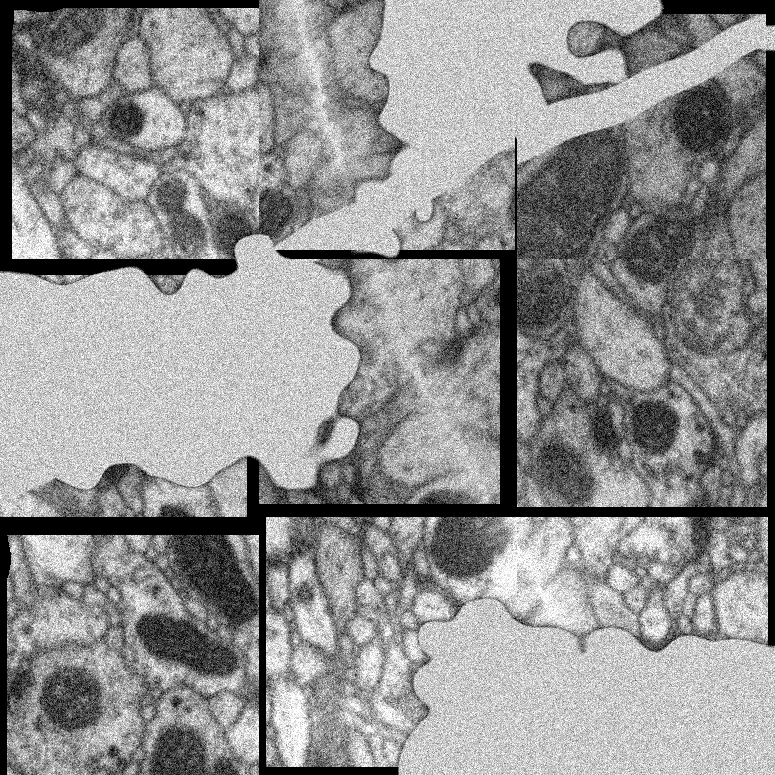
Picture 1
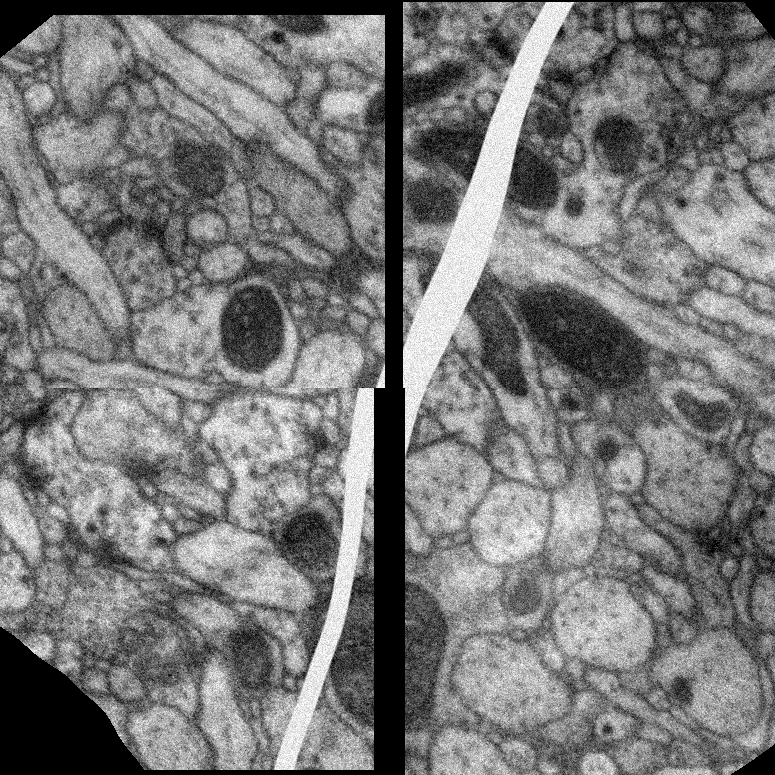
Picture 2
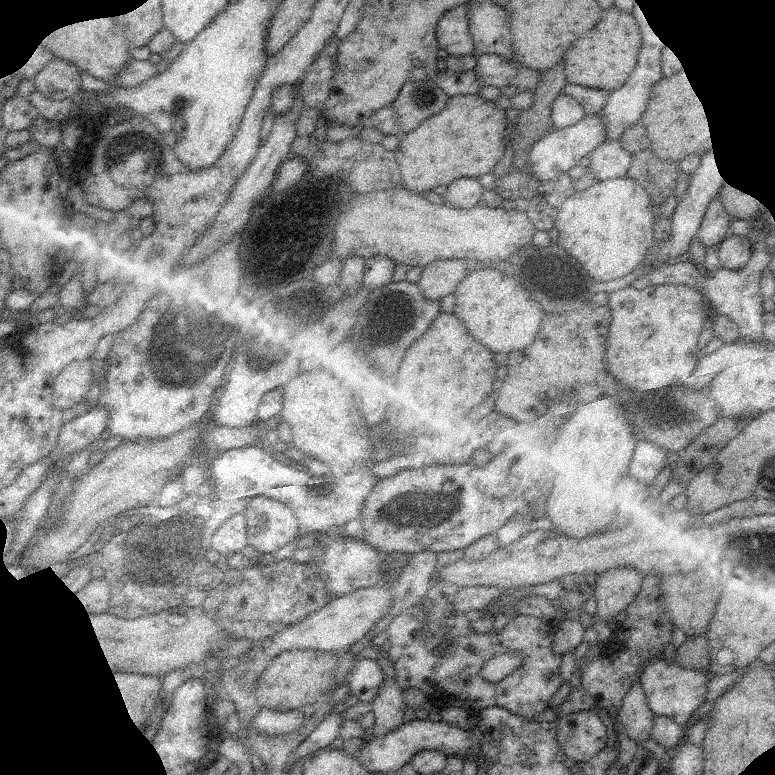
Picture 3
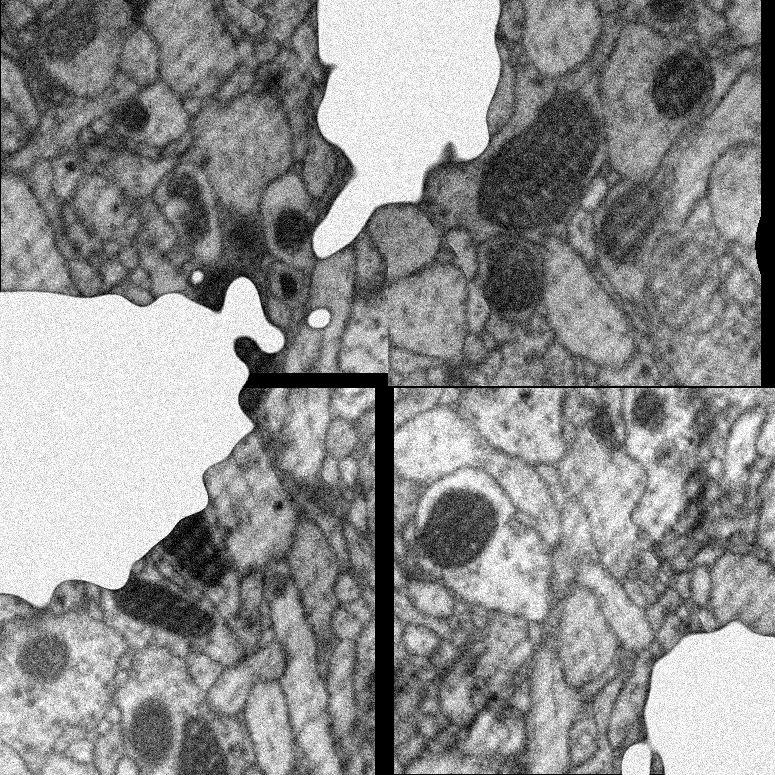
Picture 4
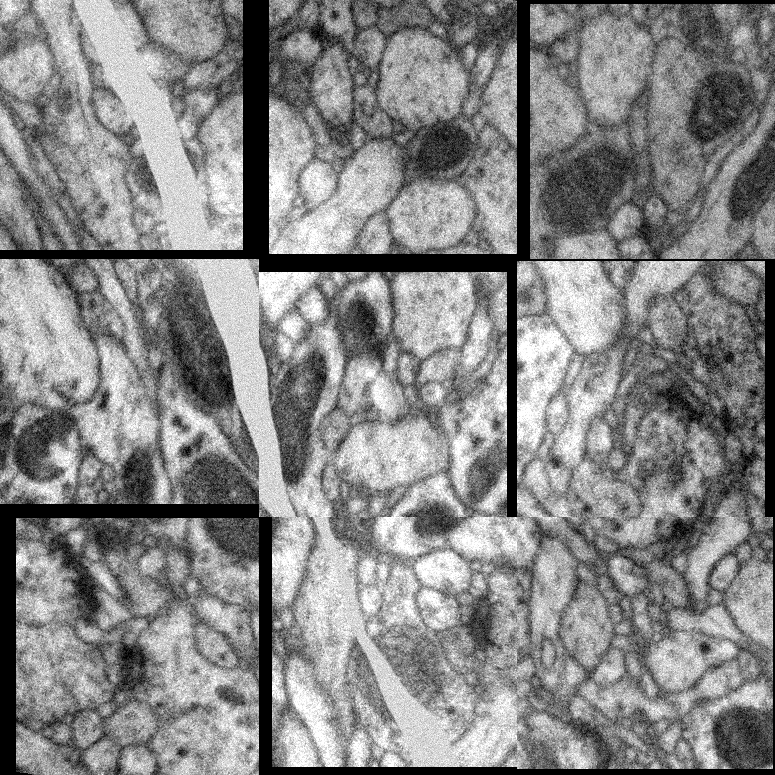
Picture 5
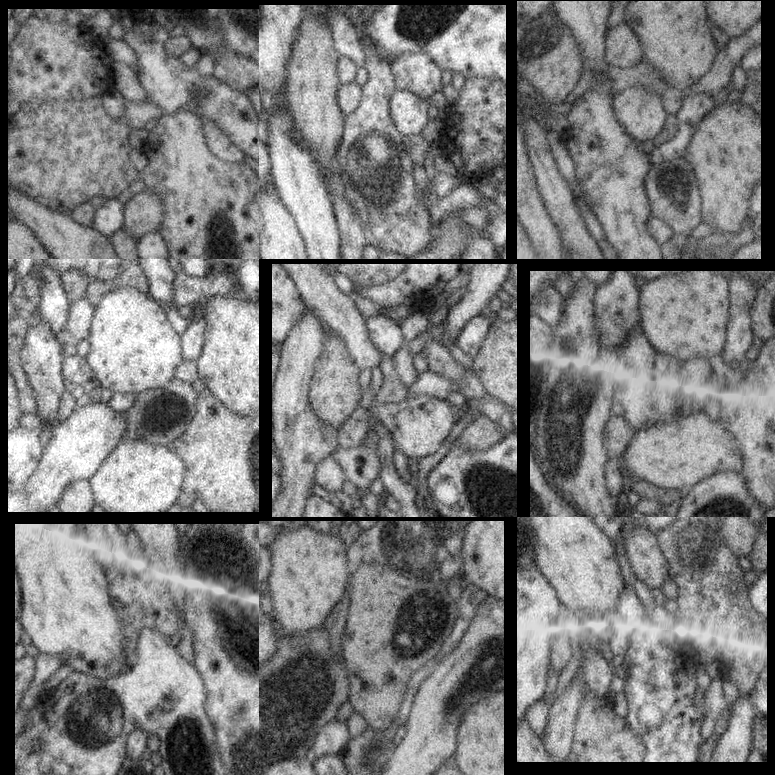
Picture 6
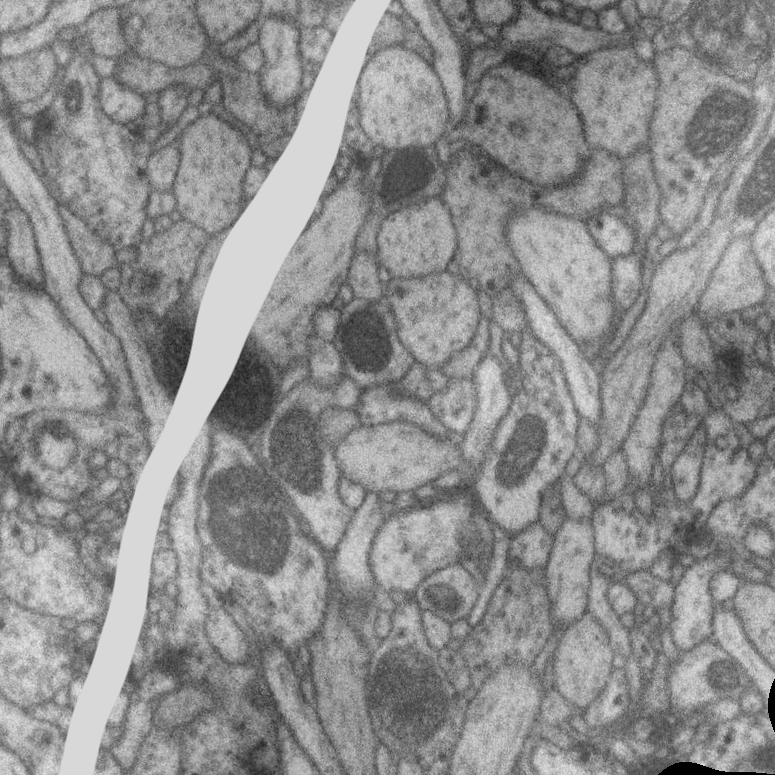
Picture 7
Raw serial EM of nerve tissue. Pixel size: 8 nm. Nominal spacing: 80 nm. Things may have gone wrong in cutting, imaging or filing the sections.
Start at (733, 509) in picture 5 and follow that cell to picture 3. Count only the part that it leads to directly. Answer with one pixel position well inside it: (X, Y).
(388, 753)

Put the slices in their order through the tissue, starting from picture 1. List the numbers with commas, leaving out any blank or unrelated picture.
1, 4, 2, 6, 5, 3, 7

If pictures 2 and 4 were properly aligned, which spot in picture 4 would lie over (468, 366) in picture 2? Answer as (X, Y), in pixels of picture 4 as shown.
(332, 396)

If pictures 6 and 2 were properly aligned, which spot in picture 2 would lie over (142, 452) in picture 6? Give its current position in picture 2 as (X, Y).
(525, 545)

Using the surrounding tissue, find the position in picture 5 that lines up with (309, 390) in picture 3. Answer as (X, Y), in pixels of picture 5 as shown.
(345, 451)

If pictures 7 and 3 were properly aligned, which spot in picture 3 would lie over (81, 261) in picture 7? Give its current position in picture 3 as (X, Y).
(301, 81)

